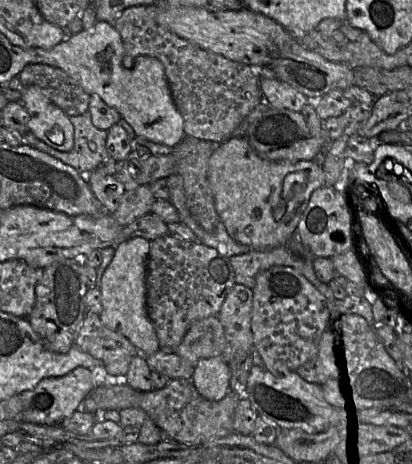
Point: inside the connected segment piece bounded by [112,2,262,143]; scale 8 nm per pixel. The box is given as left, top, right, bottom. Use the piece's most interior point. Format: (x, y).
(213, 94)

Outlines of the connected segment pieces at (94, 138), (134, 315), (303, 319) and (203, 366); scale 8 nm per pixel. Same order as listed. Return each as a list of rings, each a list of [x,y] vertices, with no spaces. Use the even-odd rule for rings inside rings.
[[[88,111],[81,115],[69,117],[74,126],[74,146],[70,151],[63,152],[56,150],[36,138],[30,132],[23,134],[22,137],[25,143],[61,160],[63,163],[75,168],[80,174],[85,175],[95,170],[109,157],[106,150],[107,130],[95,127],[92,123],[91,114]]]
[[[131,237],[118,243],[114,256],[105,269],[99,289],[101,291],[101,322],[116,333],[125,336],[142,354],[157,352],[159,342],[153,323],[146,309],[146,270],[150,241],[143,237]]]
[[[278,266],[261,272],[256,277],[252,292],[251,331],[254,350],[262,361],[262,367],[273,375],[285,375],[316,359],[319,336],[323,329],[324,307],[321,296],[313,285],[295,269]]]
[[[213,357],[195,363],[191,382],[205,399],[220,401],[231,391],[231,376],[222,357]]]

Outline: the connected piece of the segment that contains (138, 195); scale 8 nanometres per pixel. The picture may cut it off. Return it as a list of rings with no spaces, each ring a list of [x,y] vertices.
[[[141,185],[136,189],[126,190],[112,216],[121,226],[124,226],[143,215],[151,213],[155,200],[150,185]]]

